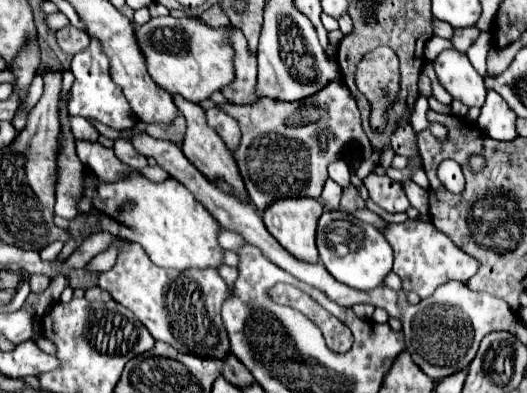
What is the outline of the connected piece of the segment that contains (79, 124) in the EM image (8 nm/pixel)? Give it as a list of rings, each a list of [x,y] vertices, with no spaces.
[[[70,117],[70,125],[72,125],[72,133],[78,141],[98,141],[98,137],[100,137],[96,127],[84,117]]]

